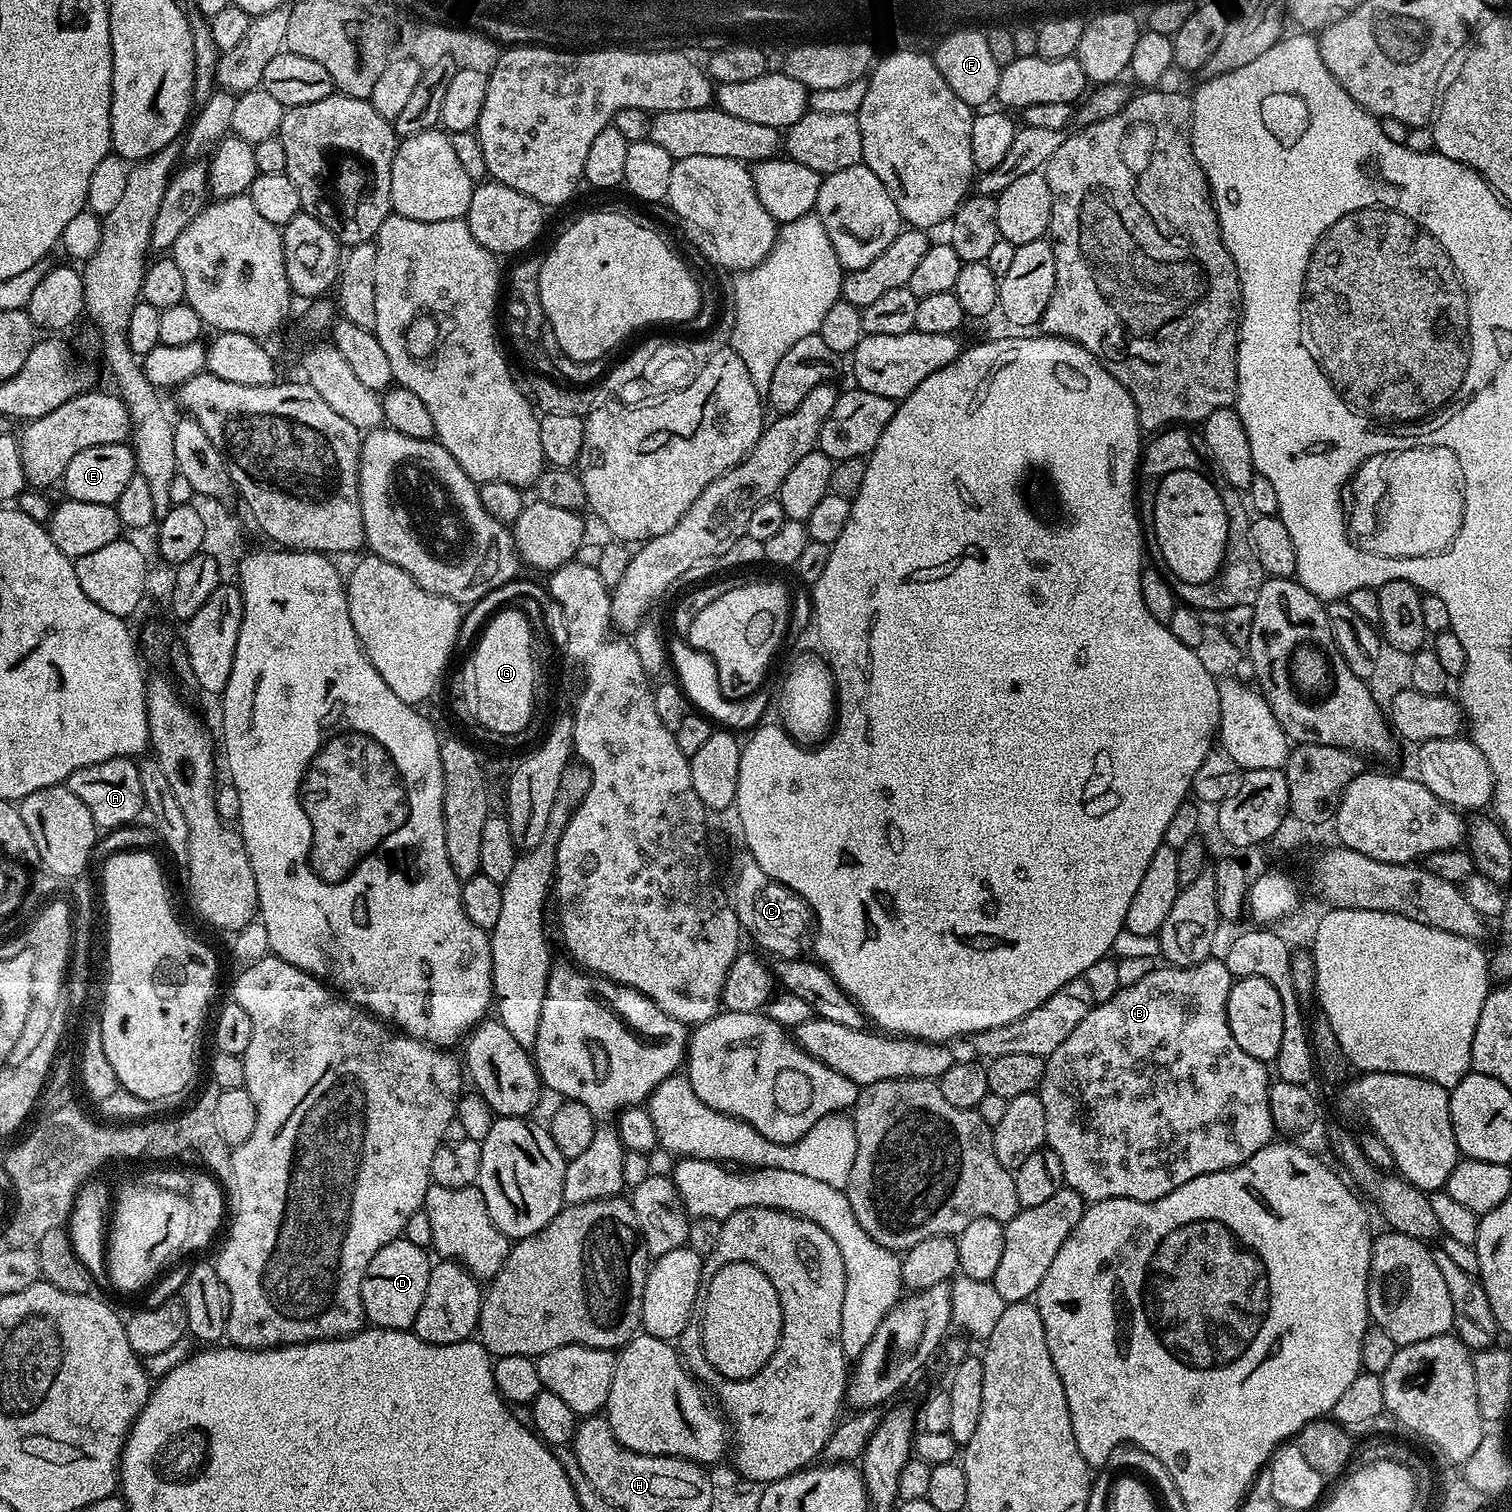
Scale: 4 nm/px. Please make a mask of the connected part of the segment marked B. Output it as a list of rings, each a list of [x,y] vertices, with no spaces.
[[[1209,958],[1198,966],[1189,968],[1157,966],[1133,985],[1120,987],[1109,1001],[1093,1006],[1090,1014],[1086,1014],[1086,1018],[1082,1018],[1082,1022],[1078,1022],[1078,1027],[1070,1033],[1070,1038],[1066,1038],[1066,1042],[1062,1042],[1058,1050],[1046,1057],[1044,1077],[1038,1089],[1042,1110],[1046,1110],[1044,1138],[1047,1147],[1052,1148],[1054,1154],[1058,1154],[1058,1162],[1062,1162],[1065,1185],[1073,1188],[1084,1201],[1095,1202],[1110,1198],[1130,1198],[1142,1202],[1161,1200],[1163,1196],[1178,1190],[1178,1186],[1194,1178],[1227,1168],[1237,1168],[1254,1154],[1258,1154],[1258,1150],[1273,1143],[1274,1129],[1268,1097],[1269,1065],[1258,1058],[1250,1058],[1250,1054],[1246,1054],[1246,1050],[1242,1050],[1242,1046],[1234,1042],[1234,1034],[1230,1034],[1228,999],[1233,983],[1234,978],[1223,960]]]

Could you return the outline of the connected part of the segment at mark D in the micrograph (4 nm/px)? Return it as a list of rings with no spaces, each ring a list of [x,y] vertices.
[[[401,1238],[391,1240],[378,1250],[378,1254],[374,1254],[374,1258],[370,1258],[370,1266],[366,1266],[366,1274],[362,1278],[362,1306],[369,1325],[394,1330],[411,1329],[414,1318],[418,1318],[418,1306],[422,1306],[422,1298],[426,1298],[426,1282],[432,1269],[428,1255],[425,1249],[414,1246],[414,1242]]]

